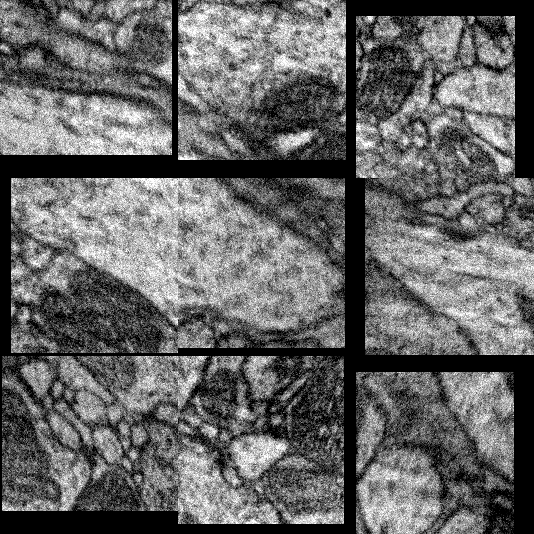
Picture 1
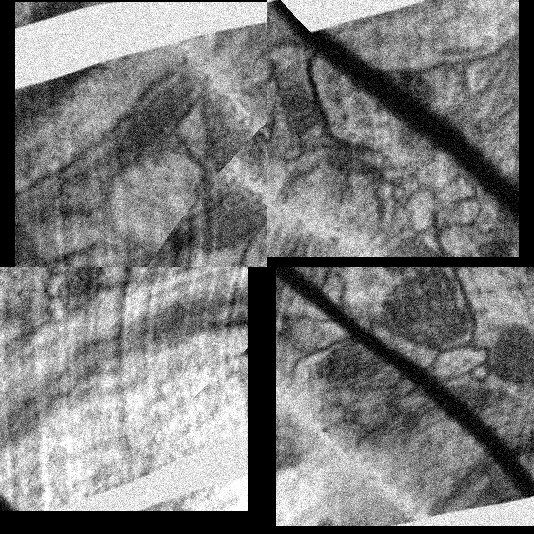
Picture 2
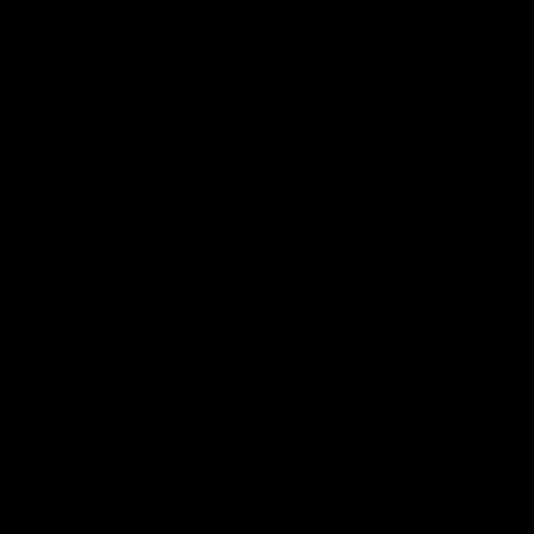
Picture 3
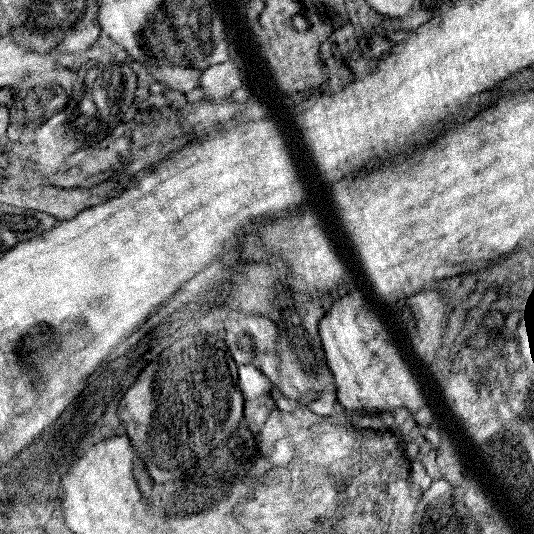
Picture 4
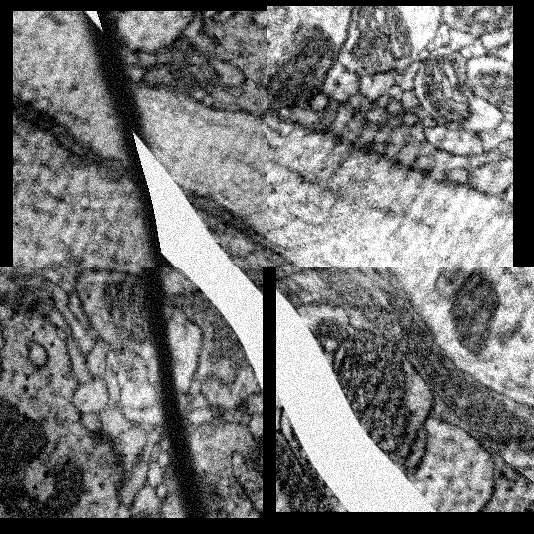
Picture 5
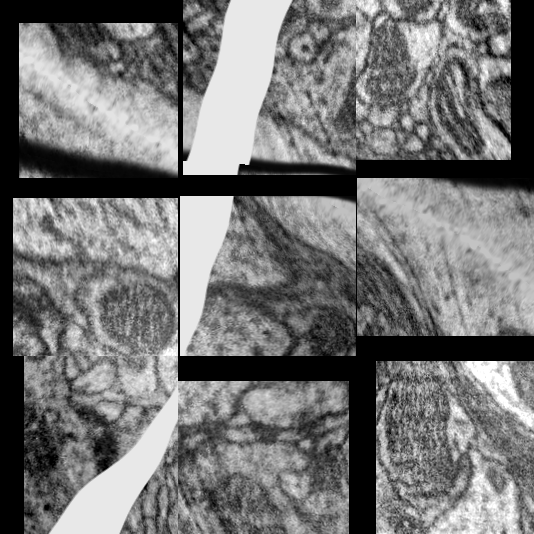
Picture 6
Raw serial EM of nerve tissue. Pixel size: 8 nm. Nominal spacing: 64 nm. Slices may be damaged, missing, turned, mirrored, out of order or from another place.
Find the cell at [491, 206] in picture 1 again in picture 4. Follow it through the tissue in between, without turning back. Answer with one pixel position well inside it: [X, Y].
[106, 156]

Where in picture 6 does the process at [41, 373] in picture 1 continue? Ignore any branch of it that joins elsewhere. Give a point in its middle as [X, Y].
[101, 377]

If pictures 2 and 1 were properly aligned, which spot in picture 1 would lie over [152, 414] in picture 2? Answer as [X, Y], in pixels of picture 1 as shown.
[112, 182]

